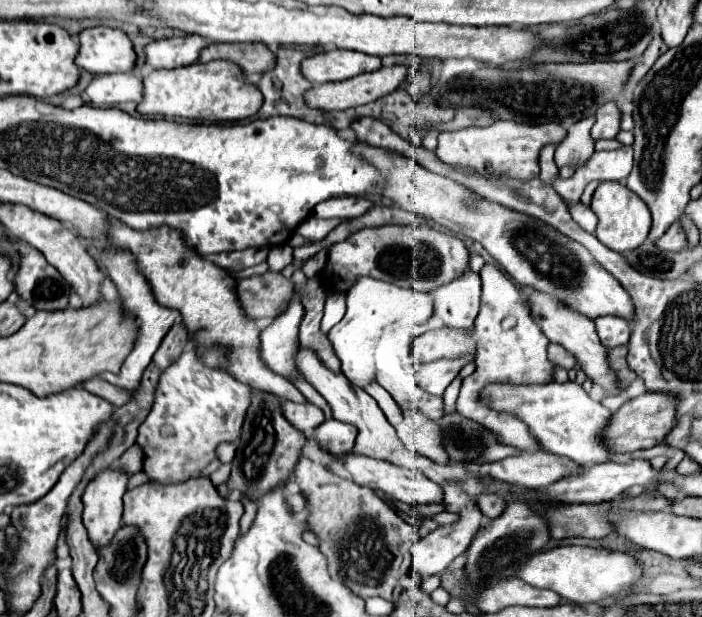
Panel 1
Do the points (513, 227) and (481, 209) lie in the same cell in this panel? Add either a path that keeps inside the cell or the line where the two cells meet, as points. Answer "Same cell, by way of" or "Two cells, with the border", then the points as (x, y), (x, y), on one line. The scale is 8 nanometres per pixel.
Same cell, by way of (513, 225)

